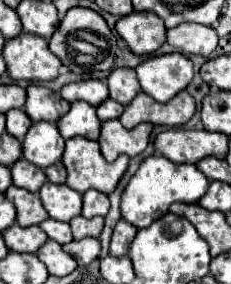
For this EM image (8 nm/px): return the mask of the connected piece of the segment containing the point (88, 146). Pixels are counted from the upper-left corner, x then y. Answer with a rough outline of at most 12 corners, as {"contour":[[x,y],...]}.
{"contour":[[83,136],[65,142],[67,186],[113,192],[127,170],[121,154],[107,164],[99,144]]}

